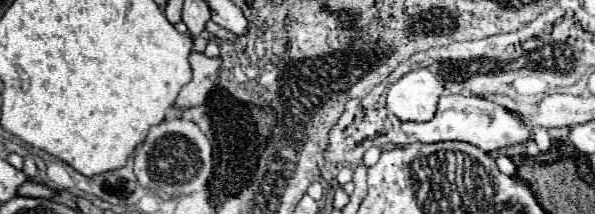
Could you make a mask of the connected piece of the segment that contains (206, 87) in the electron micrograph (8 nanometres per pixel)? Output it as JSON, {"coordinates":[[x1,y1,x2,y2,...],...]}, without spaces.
{"coordinates":[[191,52,189,64,193,70,193,78,181,88,175,108,191,108,203,104,207,96,215,90,215,80,219,78,221,58,209,58,201,52]]}

